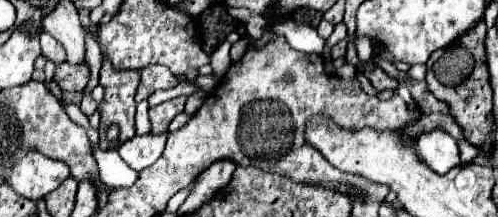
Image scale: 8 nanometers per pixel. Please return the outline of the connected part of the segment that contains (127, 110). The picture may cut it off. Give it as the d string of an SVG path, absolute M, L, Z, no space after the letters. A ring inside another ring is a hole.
M102 60L100 70L100 84L104 86L104 100L98 106L100 112L100 150L118 150L122 142L130 140L136 134L134 128L134 114L136 102L134 94L138 88L138 70L116 70L112 68L110 60ZM110 126L118 126L118 138L112 142L106 138L106 130Z

